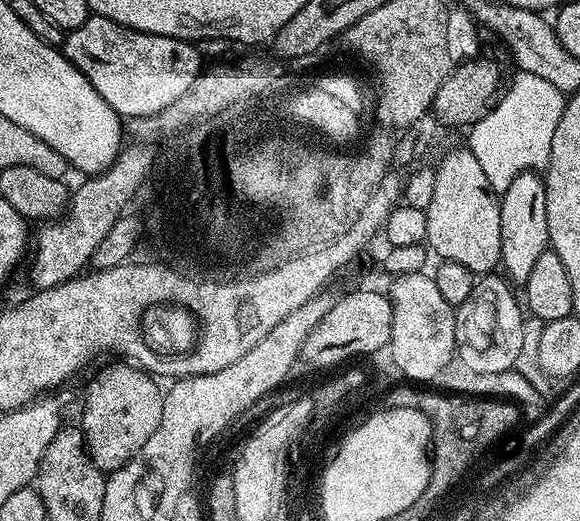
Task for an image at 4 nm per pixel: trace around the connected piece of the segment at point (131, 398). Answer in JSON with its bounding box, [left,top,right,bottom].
[83,367,163,473]

